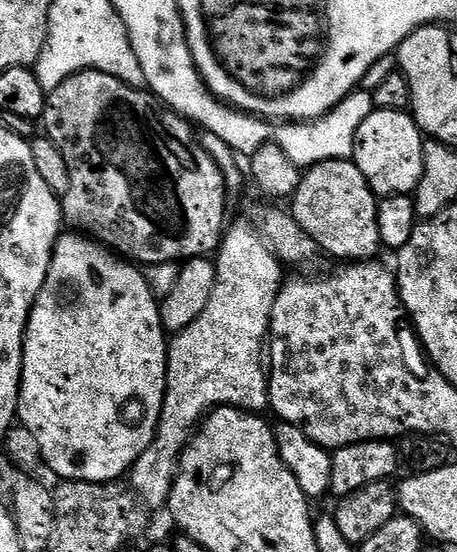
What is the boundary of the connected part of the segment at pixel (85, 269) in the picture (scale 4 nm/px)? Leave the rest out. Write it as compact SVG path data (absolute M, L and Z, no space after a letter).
M76 231L65 232L56 240L50 271L34 303L28 320L28 330L24 336L24 366L20 380L20 402L16 411L19 424L22 423L28 428L28 433L36 440L45 463L57 473L57 478L66 481L112 483L123 478L120 476L123 473L125 476L131 470L132 465L150 447L156 437L168 378L169 344L169 338L165 334L164 324L160 318L160 301L153 295L143 272L133 262L117 255L113 250L101 245L99 241Z

